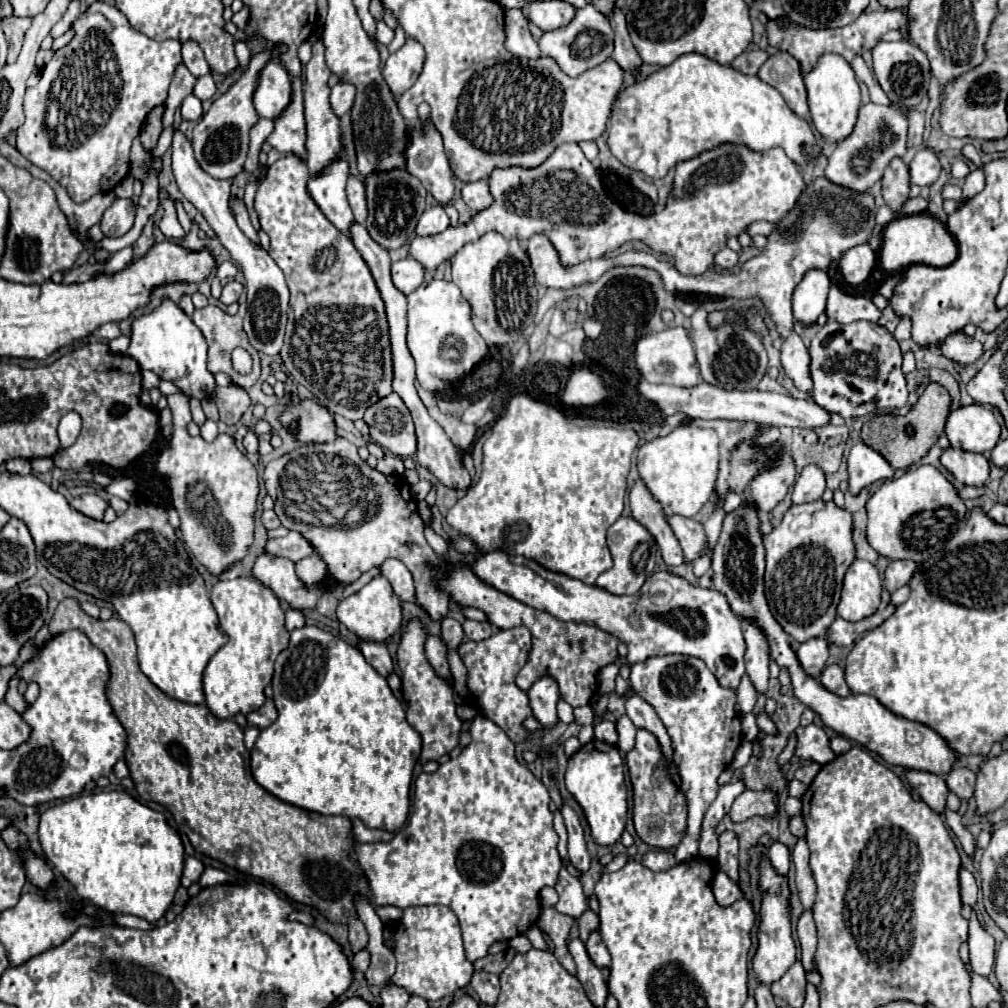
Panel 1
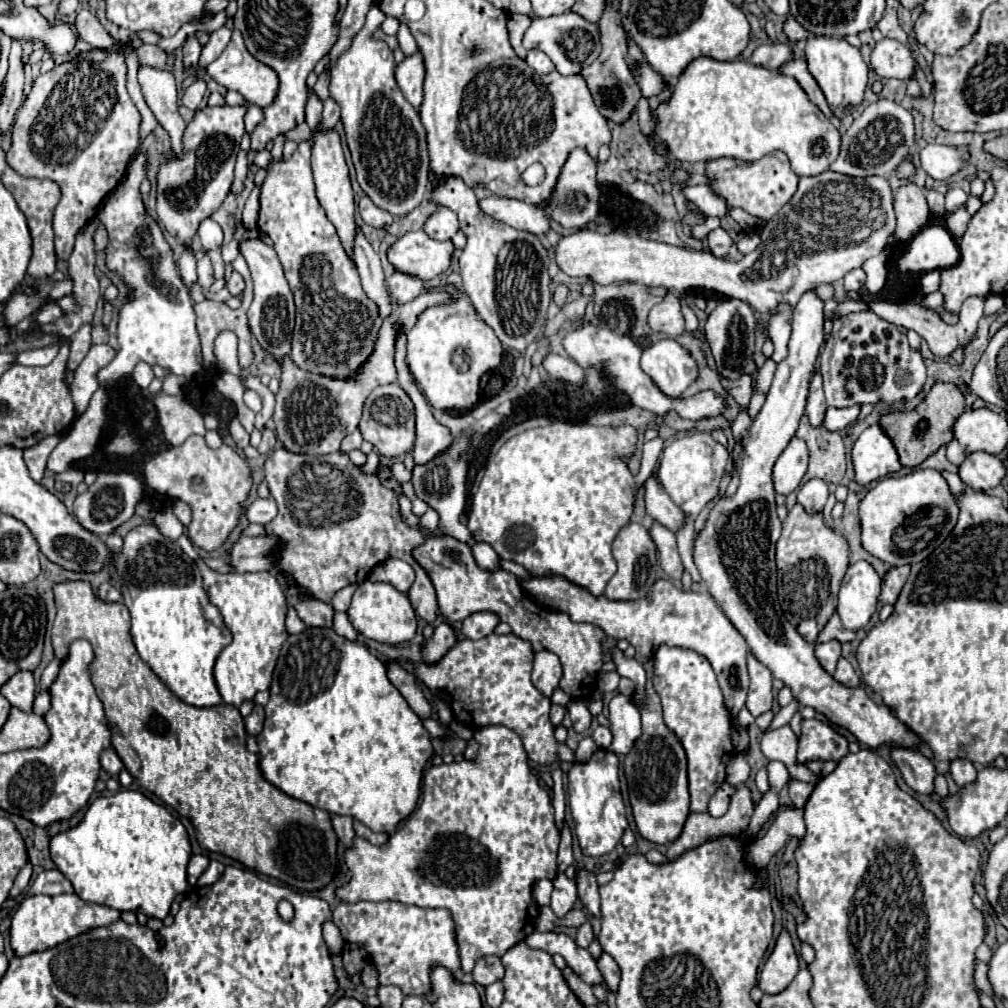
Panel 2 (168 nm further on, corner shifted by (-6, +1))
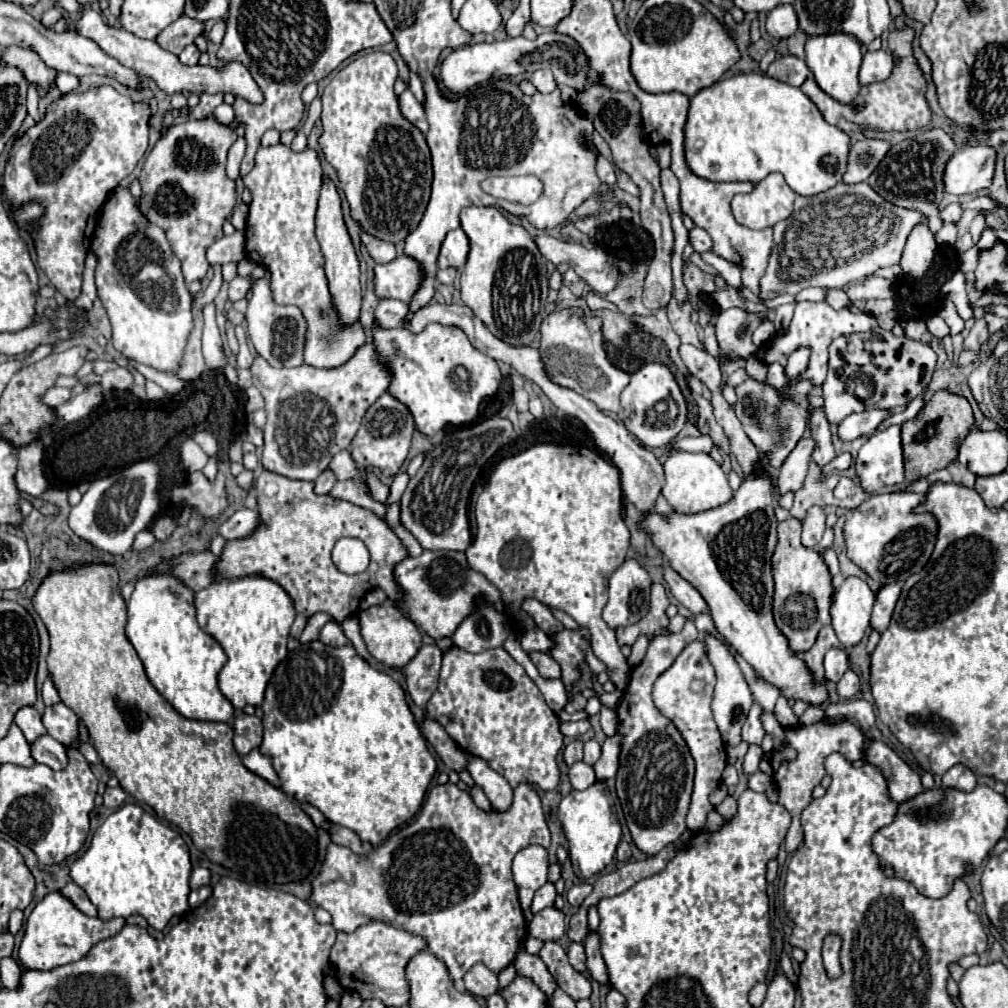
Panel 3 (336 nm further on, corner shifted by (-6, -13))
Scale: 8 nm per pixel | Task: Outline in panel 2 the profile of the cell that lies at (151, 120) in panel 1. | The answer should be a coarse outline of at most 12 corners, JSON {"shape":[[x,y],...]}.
{"shape":[[149,153],[105,197],[107,265],[133,289],[101,387],[139,361],[199,377],[189,289],[139,185]]}

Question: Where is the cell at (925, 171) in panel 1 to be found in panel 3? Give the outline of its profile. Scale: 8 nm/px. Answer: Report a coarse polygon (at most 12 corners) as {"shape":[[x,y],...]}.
{"shape":[[959,149],[945,167],[945,191],[977,193],[993,181],[997,151]]}

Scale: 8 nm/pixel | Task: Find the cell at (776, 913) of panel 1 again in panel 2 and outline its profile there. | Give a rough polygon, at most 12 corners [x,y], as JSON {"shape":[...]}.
{"shape":[[789,931],[777,937],[757,985],[781,993],[799,971]]}

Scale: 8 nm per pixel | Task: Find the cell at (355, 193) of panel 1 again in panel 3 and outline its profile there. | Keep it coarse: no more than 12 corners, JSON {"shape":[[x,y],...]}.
{"shape":[[361,233],[361,243],[375,263],[395,259],[395,245]]}

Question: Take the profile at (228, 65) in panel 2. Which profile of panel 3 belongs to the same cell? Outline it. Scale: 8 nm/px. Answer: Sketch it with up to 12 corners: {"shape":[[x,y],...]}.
{"shape":[[93,9],[67,29],[173,93],[263,93],[241,63],[181,65],[155,41],[109,27]]}

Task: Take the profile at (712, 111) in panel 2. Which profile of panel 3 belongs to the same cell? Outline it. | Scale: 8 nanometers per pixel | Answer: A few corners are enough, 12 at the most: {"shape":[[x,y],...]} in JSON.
{"shape":[[735,75],[691,99],[709,181],[783,173],[819,195],[851,139],[797,87]]}

